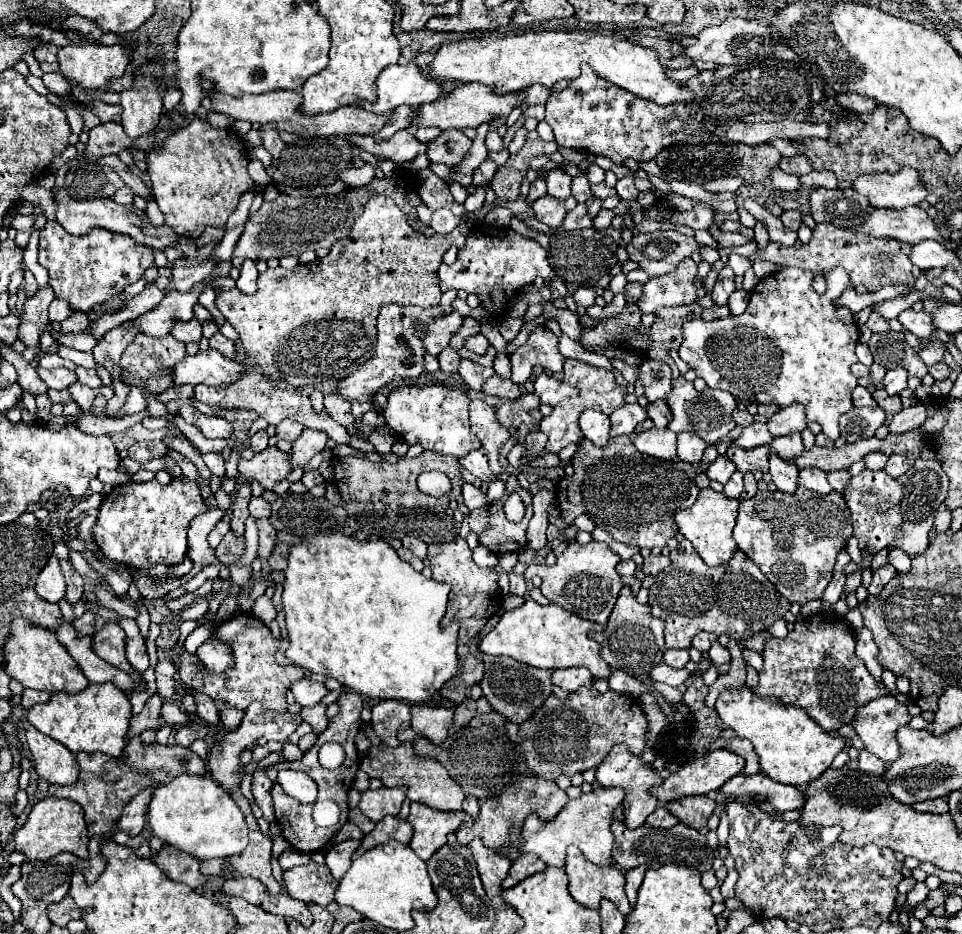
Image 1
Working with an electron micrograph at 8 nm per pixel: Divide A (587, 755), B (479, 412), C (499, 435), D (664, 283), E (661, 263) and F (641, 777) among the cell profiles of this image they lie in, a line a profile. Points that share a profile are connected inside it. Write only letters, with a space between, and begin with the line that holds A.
A
B C
D
E
F

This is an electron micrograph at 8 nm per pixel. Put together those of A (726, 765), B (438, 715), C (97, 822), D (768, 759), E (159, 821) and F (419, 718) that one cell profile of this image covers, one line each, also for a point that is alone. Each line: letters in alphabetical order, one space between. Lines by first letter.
A
B F
C
D
E

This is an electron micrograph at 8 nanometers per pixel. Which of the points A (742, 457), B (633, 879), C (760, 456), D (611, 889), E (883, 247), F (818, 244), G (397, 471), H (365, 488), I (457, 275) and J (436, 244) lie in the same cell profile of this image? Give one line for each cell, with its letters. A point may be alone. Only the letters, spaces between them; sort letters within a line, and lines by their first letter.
A C
B
D
E F
G H
I
J

